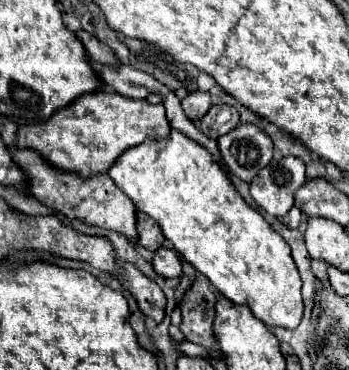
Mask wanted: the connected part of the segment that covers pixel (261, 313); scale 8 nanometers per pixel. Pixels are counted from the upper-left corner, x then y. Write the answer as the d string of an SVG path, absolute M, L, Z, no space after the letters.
M172 129L172 133L166 137L166 139L146 139L142 145L136 145L128 151L124 151L118 161L110 167L108 175L112 177L112 181L118 185L118 189L122 189L130 199L132 203L136 205L138 211L150 215L162 229L162 233L166 235L166 239L172 243L172 247L182 255L184 261L188 261L198 273L202 273L204 277L208 277L208 281L222 293L226 295L230 301L234 303L242 303L242 305L248 305L250 311L254 313L254 317L258 317L260 321L264 321L268 327L284 327L284 329L296 329L300 325L300 319L302 319L302 313L304 313L304 303L302 303L302 295L300 295L300 287L302 287L302 281L300 281L300 275L298 275L298 269L296 269L296 263L290 255L290 245L270 227L270 223L258 213L254 211L242 197L240 193L236 191L236 187L230 183L230 179L226 177L226 173L212 161L210 153L206 149L202 149L202 145L194 143L192 139L188 139L186 135L178 133Z

